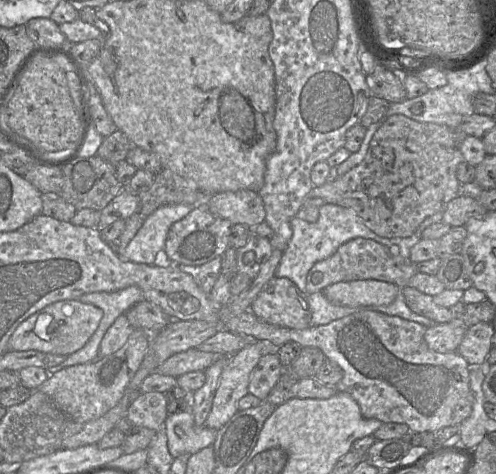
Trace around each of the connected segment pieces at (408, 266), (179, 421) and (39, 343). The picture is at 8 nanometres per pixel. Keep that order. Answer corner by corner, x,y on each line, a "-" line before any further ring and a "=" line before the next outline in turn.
354,238
342,244
330,257
313,265
307,274
306,294
322,292
327,286
357,280
378,280
388,282
404,288
418,272
417,265
410,258
402,260
397,255
392,255
390,250
371,239
=
190,410
168,414
164,427
167,432
167,444
170,454
176,458
191,456
198,451
213,446
217,430
197,426
=
79,300
50,304
21,322
7,344
7,351
37,350
43,353
70,355
80,350
97,330
103,311

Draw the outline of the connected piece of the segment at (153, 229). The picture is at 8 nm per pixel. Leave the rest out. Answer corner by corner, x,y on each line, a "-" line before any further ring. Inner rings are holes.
165,205
150,214
129,244
117,254
122,260
155,265
163,257
163,250
170,227
187,216
195,205

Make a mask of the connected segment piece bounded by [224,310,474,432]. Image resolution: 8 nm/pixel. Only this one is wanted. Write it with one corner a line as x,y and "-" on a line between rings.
366,310
325,325
311,325
297,330
268,324
247,311
227,321
224,329
250,340
270,342
276,347
295,342
301,348
320,349
328,361
337,364
343,371
339,391
350,394
367,418
377,419
382,423
406,424
410,432
435,432
444,427
459,425
472,412
474,395
470,388
470,365
457,351
439,353
431,350
424,340
427,327
420,323

